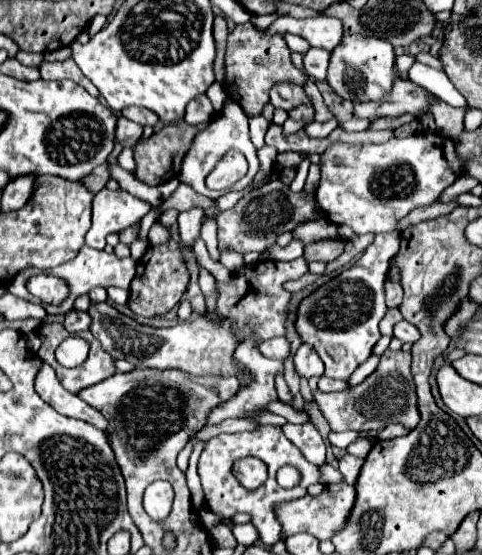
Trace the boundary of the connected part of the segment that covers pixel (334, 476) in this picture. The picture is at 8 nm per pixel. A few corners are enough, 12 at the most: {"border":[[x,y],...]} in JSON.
{"border":[[323,465],[323,483],[343,481],[341,471]]}

